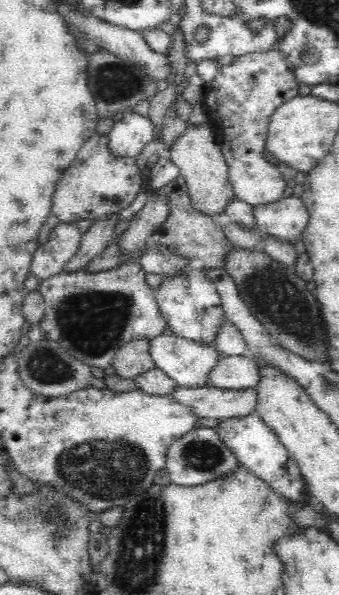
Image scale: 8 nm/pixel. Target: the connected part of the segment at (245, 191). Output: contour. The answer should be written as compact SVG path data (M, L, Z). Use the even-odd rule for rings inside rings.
M270 50L261 54L249 53L240 57L233 57L224 61L217 69L215 78L203 85L203 104L209 113L211 127L214 130L216 143L221 147L224 159L229 167L229 182L234 190L235 197L253 207L265 206L283 199L286 180L278 171L276 165L265 160L264 143L266 131L271 115L286 100L299 94L299 83L290 70L286 58L278 50Z

